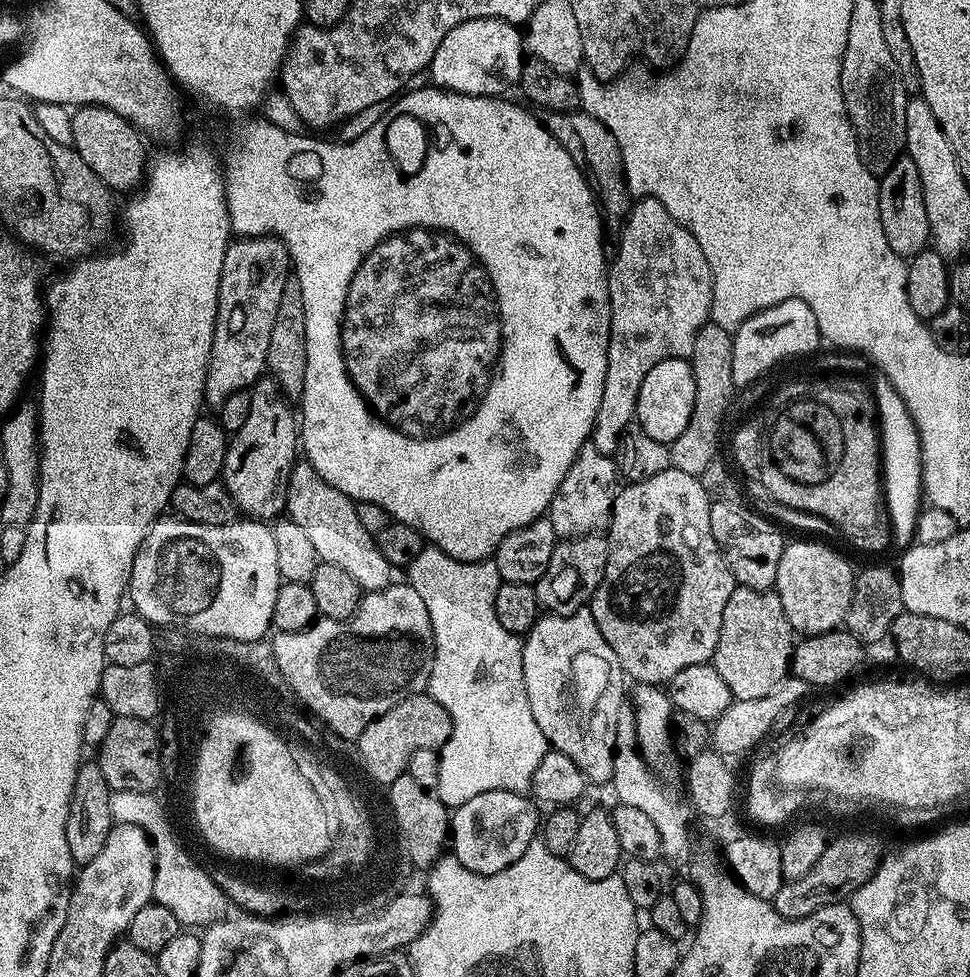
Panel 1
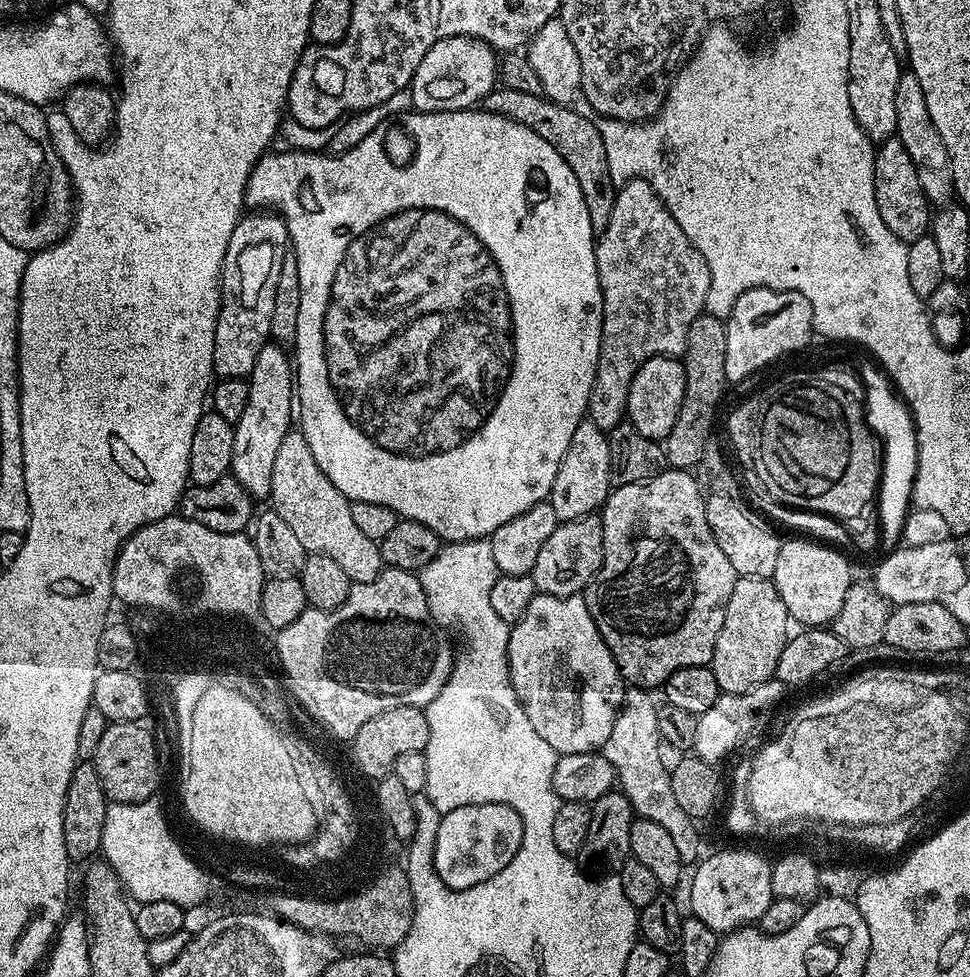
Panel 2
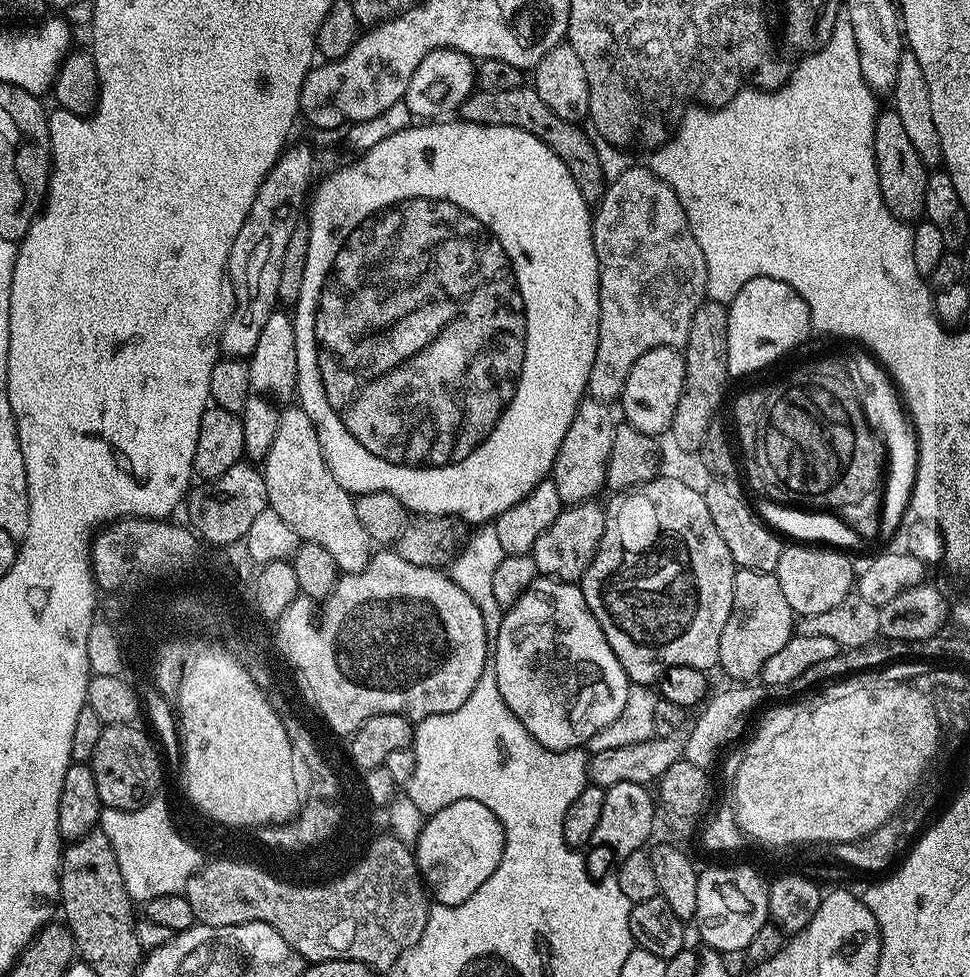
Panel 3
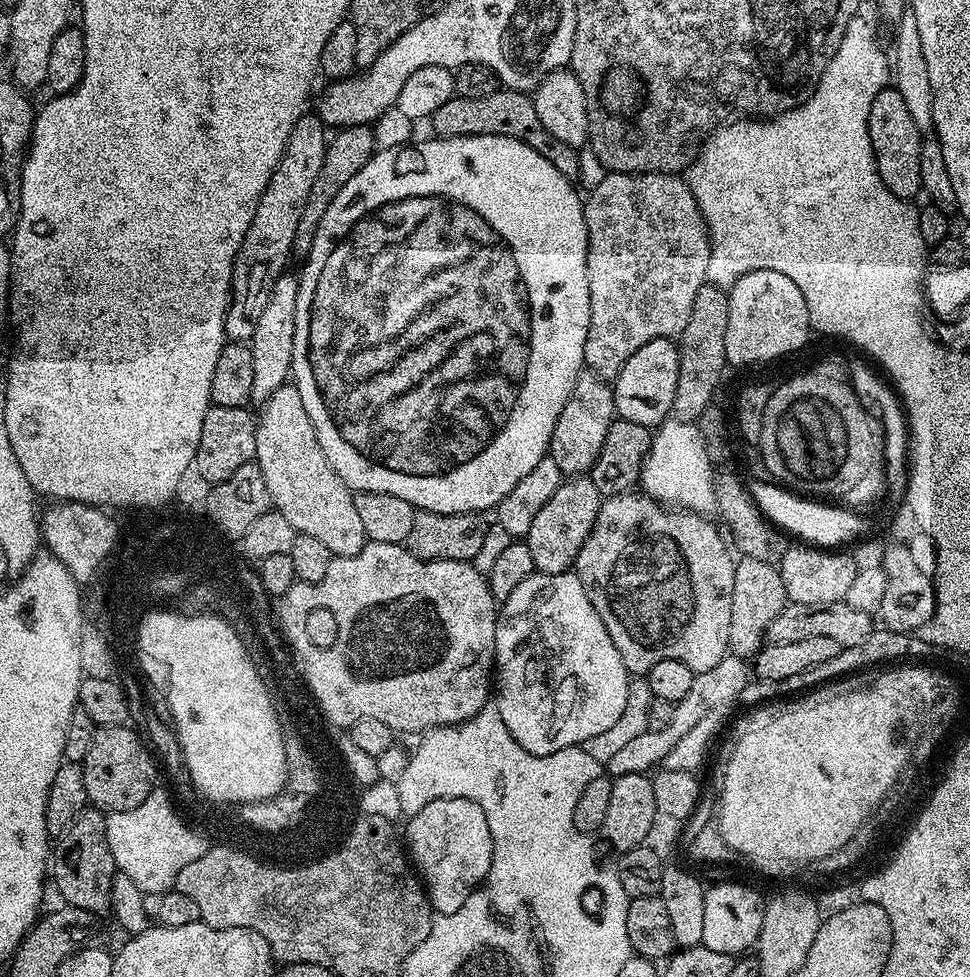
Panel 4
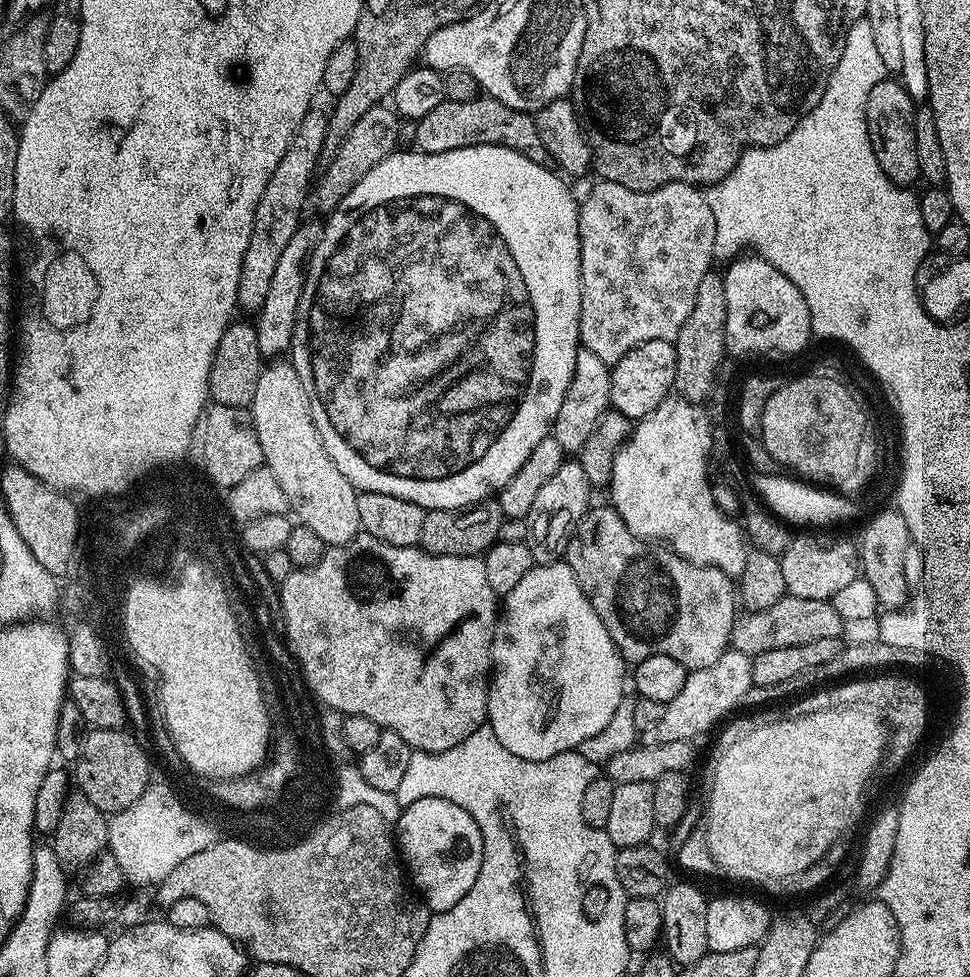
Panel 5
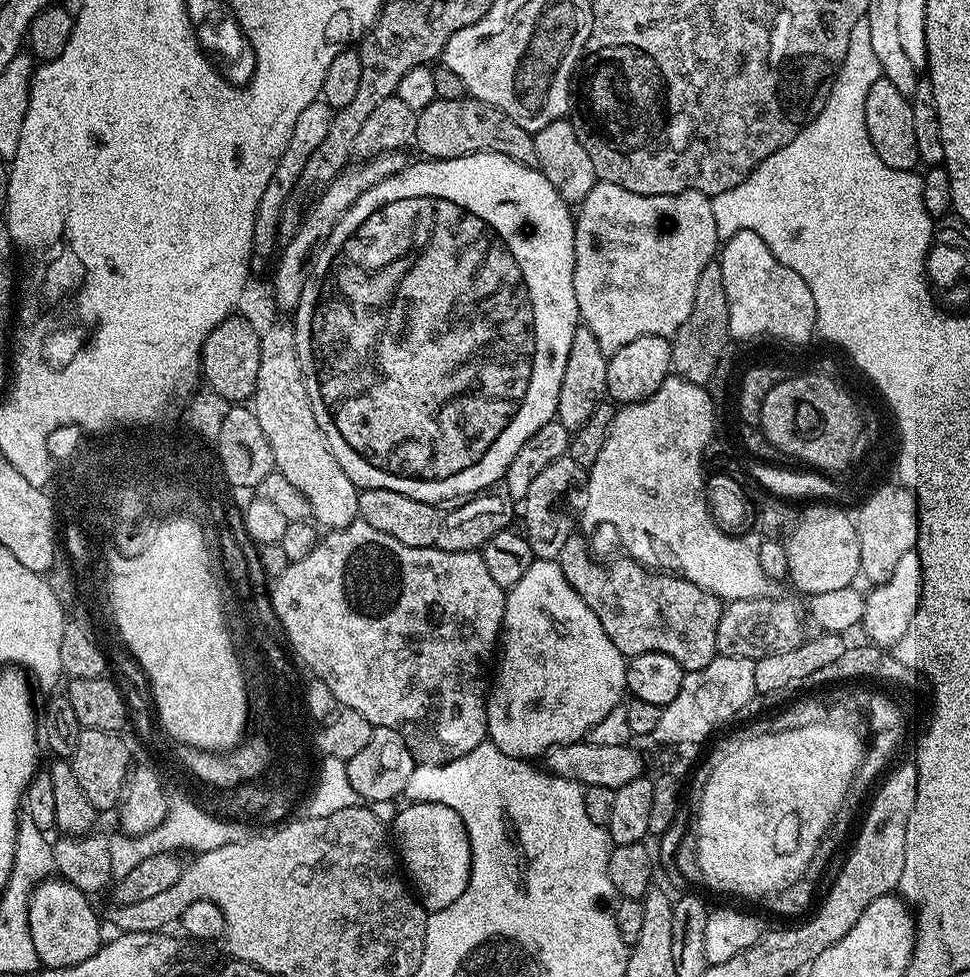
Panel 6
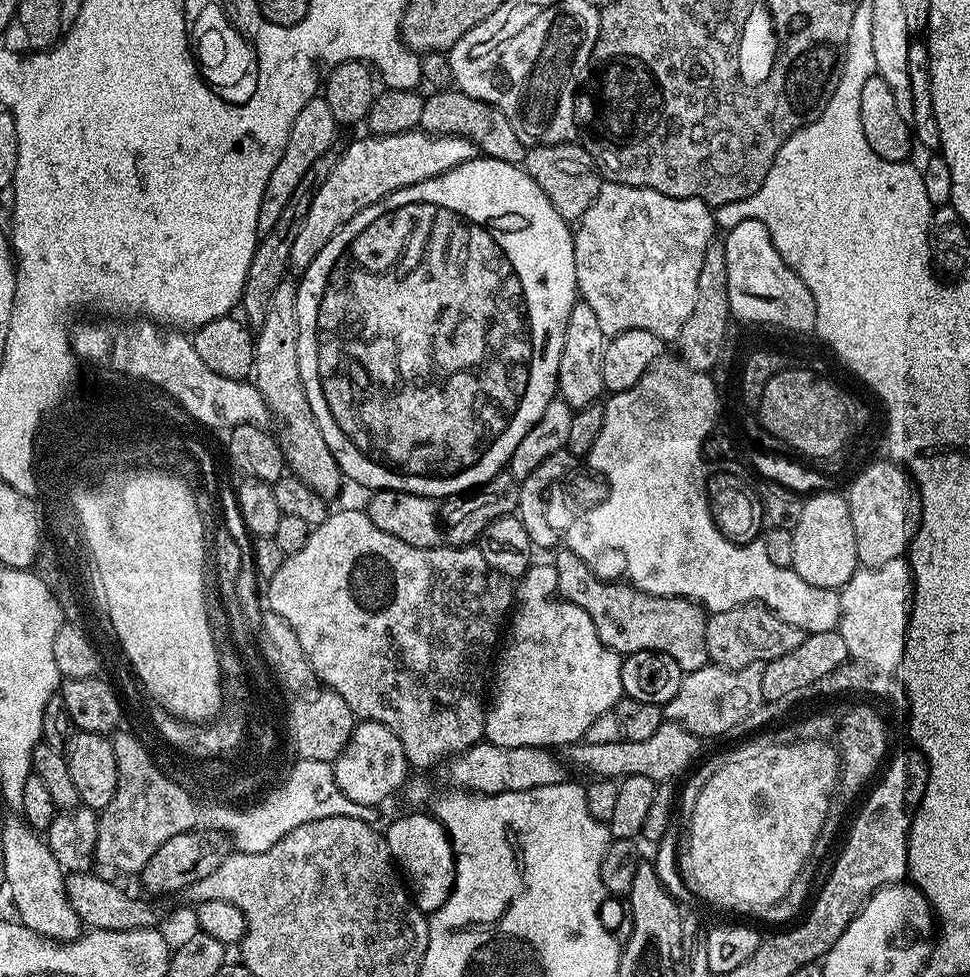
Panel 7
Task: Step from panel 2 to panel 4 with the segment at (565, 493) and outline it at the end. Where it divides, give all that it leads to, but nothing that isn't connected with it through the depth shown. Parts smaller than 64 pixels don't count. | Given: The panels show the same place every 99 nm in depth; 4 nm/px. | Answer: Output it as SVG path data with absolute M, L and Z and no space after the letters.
M587 370L581 372L574 390L570 390L570 398L566 398L566 406L562 406L562 414L558 414L558 422L554 422L554 434L548 440L548 455L554 458L558 470L562 470L565 477L591 473L602 450L602 442L606 442L606 430L610 430L615 419L612 384Z

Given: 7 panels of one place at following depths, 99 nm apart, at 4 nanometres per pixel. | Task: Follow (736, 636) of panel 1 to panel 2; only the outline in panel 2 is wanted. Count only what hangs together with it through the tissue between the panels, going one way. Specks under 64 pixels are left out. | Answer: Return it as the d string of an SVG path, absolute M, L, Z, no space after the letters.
M736 577L734 590L730 590L730 602L726 602L724 607L722 630L718 630L718 642L714 642L710 665L714 678L718 678L721 693L742 694L775 677L778 658L782 658L782 650L790 635L788 624L790 625L790 617L786 602L782 602L782 594L778 594L776 583L772 579Z

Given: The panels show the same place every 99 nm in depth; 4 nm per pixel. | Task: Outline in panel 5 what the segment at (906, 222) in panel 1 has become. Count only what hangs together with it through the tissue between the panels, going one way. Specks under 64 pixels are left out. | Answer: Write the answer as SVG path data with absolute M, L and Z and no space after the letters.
M885 78L883 80L878 80L874 86L874 90L868 92L868 97L866 98L866 126L868 127L868 145L874 150L874 158L876 159L877 168L886 170L886 178L890 178L890 182L895 184L903 184L905 186L912 186L915 180L919 181L921 179L920 167L918 166L918 142L914 139L914 118L916 117L916 109L918 107L917 101L910 98L910 94L900 85L899 79L896 78Z

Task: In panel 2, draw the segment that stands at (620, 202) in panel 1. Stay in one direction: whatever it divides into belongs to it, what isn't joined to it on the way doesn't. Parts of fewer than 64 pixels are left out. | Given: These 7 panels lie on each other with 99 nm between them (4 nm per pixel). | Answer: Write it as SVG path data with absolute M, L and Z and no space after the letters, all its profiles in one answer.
M503 86L493 88L482 104L487 111L518 120L534 130L538 138L546 138L546 142L550 142L554 150L558 150L558 154L566 158L566 166L574 170L574 178L578 178L578 186L582 189L593 233L604 232L606 222L610 222L610 210L614 210L618 185L610 178L610 165L606 163L606 142L602 142L601 128L596 125L595 119L591 115L588 117L575 112L575 107L556 104L543 94L522 94L522 90L510 90Z

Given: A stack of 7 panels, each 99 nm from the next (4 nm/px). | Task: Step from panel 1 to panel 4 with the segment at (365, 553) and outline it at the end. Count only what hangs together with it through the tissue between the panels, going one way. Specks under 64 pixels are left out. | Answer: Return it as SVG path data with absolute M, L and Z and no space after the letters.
M295 383L283 384L261 408L264 409L258 412L254 463L262 470L262 478L266 478L272 508L287 518L298 534L321 540L333 556L358 554L366 537L354 506L354 493L330 466Z

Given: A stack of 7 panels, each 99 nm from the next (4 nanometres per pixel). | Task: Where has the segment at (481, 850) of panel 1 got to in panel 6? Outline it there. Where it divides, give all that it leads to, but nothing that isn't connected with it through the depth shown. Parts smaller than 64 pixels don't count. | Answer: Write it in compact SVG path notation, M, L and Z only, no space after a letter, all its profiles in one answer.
M408 802L405 805L405 808L401 807L397 811L390 823L390 836L399 863L423 908L435 910L450 906L462 898L462 890L466 890L472 869L472 847L466 826L462 818L450 810L450 806L419 802Z

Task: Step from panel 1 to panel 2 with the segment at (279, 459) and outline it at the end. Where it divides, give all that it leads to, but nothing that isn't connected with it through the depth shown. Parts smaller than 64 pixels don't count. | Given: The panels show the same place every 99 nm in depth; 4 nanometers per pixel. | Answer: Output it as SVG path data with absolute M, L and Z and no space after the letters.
M275 342L265 344L254 362L252 375L247 377L250 398L242 418L234 425L234 458L231 475L254 498L271 497L274 478L274 458L278 446L294 424L294 364L283 347Z

